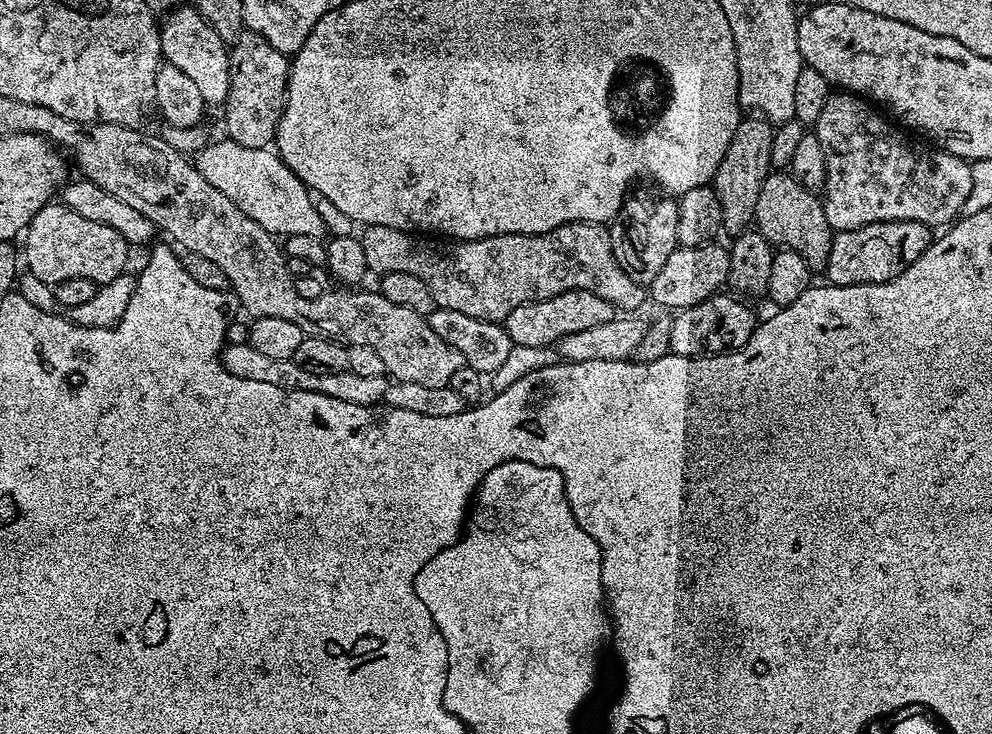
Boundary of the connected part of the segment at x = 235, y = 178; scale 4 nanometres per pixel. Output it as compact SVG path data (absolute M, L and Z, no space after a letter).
M221 138L217 144L205 143L195 153L194 163L202 178L206 178L214 190L226 194L226 198L230 198L230 202L234 202L242 214L254 218L262 230L280 238L325 235L324 216L316 209L317 201L313 193L271 147L238 146L238 142Z

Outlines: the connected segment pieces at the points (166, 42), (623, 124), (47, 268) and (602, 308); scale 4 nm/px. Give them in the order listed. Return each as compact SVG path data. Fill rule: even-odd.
M177 6L160 24L160 54L167 63L178 66L198 85L205 105L223 105L230 90L229 45L210 26L196 8ZM165 19L165 20L164 20Z
M624 56L624 60L612 68L612 76L608 76L604 108L608 108L608 120L612 120L612 128L616 128L620 136L644 136L644 132L652 132L652 128L664 120L668 108L672 108L672 76L668 76L664 64L652 60L652 56Z
M49 202L45 208L38 210L23 233L23 240L22 260L23 263L24 260L28 263L25 264L27 271L49 286L61 284L70 278L86 278L99 286L125 275L127 269L124 267L128 264L130 246L122 238L122 234L118 234L118 230L110 230L110 226L102 222L90 222L90 218L82 218L82 214L74 214L74 210L70 210L62 202Z
M570 290L566 294L558 294L554 298L526 302L518 306L518 310L510 310L503 320L506 334L510 334L515 346L546 346L551 348L566 334L578 334L578 330L587 330L593 326L603 326L618 314L618 309L606 298L598 298L598 294L590 294L586 290Z

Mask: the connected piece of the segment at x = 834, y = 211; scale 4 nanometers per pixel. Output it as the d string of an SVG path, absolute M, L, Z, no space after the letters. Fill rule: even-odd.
M840 90L829 95L826 106L822 106L822 114L818 114L814 134L818 142L822 142L822 150L826 154L828 197L825 195L822 200L826 222L830 222L836 232L895 220L922 222L933 230L951 225L963 213L966 198L970 198L972 193L972 164L961 156L950 154L943 148L929 146L905 134L895 123L892 125L890 121L883 120L875 111L879 112L869 101Z

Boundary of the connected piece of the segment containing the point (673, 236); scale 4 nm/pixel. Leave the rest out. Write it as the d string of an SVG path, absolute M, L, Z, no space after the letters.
M633 191L620 208L619 216L611 221L610 224L612 250L618 266L620 266L630 278L634 278L634 282L645 286L651 285L654 274L658 274L658 270L662 270L666 258L670 258L670 254L674 254L674 250L678 246L676 243L676 239L678 238L678 203L673 197L667 194L652 192Z

